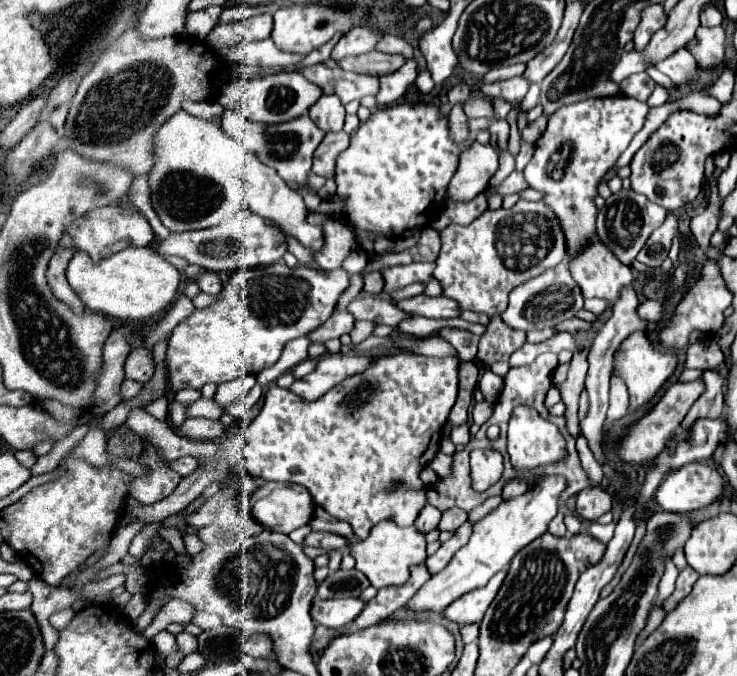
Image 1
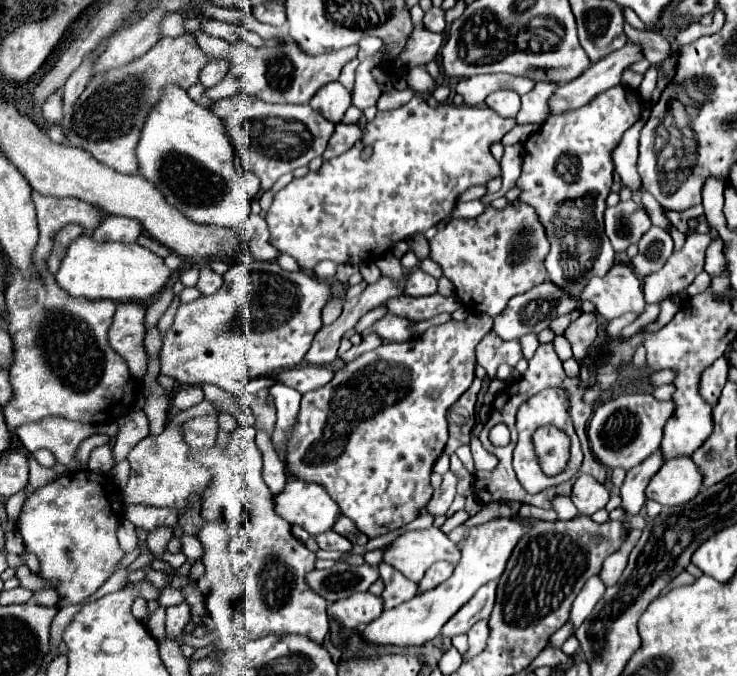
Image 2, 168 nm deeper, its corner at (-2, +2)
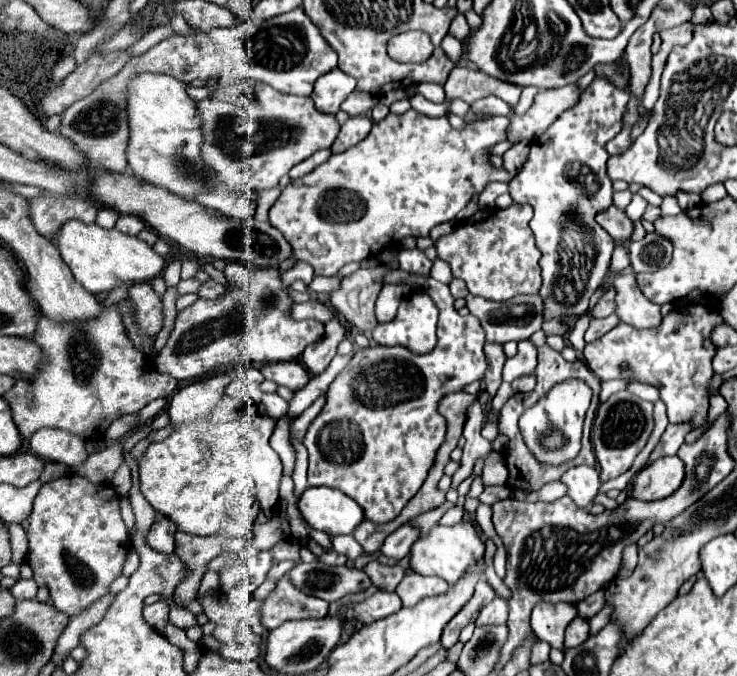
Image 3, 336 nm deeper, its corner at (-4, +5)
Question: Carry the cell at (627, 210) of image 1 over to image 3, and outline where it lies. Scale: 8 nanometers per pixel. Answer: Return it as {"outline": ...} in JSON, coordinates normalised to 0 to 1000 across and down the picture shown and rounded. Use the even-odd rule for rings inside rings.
{"outline":[[[828,305],[822,314],[814,314],[811,331],[836,355],[836,358],[849,358],[858,346],[858,325],[849,320],[847,311]]]}

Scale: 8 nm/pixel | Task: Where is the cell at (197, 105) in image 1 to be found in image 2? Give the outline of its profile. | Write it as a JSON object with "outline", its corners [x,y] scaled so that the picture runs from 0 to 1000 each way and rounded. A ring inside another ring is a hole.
{"outline":[[[270,121],[255,132],[255,141],[258,141],[258,146],[261,146],[261,149],[266,149],[266,152],[271,152],[274,158],[285,161],[285,158],[288,158],[288,149],[280,143],[280,138],[277,138],[277,135],[280,135],[280,132],[277,132],[277,126]]]}

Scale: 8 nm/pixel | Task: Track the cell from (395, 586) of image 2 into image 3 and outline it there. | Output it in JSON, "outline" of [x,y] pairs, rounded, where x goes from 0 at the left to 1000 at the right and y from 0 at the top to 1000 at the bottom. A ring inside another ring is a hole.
{"outline":[[[548,772],[537,787],[532,787],[524,796],[524,802],[518,808],[518,820],[545,828],[556,817],[556,805],[562,805],[567,790],[570,790],[570,784],[562,781],[559,772]]]}

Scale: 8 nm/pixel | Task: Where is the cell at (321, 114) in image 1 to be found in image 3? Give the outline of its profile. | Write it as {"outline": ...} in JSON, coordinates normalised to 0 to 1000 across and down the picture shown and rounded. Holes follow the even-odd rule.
{"outline":[[[453,101],[445,112],[434,112],[429,118],[421,145],[426,148],[431,166],[456,169],[461,163],[461,154],[480,130],[483,130],[483,118],[469,107],[464,107],[461,101]]]}

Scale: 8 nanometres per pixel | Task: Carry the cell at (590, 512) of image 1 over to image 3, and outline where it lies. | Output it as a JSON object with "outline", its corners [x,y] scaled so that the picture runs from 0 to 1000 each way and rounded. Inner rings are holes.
{"outline":[[[779,689],[773,692],[763,707],[763,716],[768,716],[771,722],[771,734],[782,743],[782,749],[787,751],[798,751],[806,740],[806,734],[811,731],[814,722],[814,704],[809,692],[801,689]]]}

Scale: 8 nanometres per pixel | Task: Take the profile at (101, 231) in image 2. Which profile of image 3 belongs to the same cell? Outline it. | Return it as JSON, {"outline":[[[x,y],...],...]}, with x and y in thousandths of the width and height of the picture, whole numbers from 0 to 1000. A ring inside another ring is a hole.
{"outline":[[[166,317],[157,328],[157,340],[168,343],[168,346],[176,346],[176,349],[185,349],[198,331],[187,322],[187,320],[179,320],[179,317]]]}

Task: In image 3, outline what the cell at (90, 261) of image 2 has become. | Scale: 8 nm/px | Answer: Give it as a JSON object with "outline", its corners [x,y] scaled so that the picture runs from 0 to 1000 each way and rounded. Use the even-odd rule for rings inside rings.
{"outline":[[[92,325],[81,343],[76,343],[73,361],[79,361],[84,385],[100,405],[100,414],[111,420],[122,435],[149,432],[163,417],[201,417],[220,405],[223,385],[185,349],[171,349],[157,337],[144,340],[133,331],[114,331],[109,325]]]}

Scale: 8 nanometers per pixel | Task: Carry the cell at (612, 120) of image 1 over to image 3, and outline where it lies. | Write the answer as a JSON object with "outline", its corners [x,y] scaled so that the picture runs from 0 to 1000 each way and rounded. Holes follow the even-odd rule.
{"outline":[[[806,115],[803,124],[790,136],[784,154],[763,166],[763,172],[757,172],[757,178],[752,178],[752,183],[746,183],[746,189],[719,213],[714,243],[689,272],[697,299],[719,302],[725,308],[719,337],[735,373],[735,423],[730,435],[735,438],[741,456],[738,473],[790,467],[798,459],[803,432],[817,420],[828,396],[833,355],[817,334],[811,334],[806,320],[830,302],[830,269],[822,257],[825,225],[820,222],[820,213],[844,192],[844,172],[849,166],[849,154],[852,136],[830,127],[820,115]]]}

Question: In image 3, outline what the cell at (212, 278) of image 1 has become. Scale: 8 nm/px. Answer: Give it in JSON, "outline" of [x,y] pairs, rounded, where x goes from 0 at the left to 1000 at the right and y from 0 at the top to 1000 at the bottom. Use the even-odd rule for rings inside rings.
{"outline":[[[282,414],[282,417],[274,420],[269,438],[271,438],[271,441],[280,441],[280,444],[293,444],[293,441],[299,441],[304,432],[307,432],[307,426],[304,426],[301,420],[296,420],[296,417],[290,417],[290,414]]]}

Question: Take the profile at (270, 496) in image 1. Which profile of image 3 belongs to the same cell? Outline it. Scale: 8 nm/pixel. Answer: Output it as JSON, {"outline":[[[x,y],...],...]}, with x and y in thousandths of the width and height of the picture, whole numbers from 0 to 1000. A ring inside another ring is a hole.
{"outline":[[[445,719],[415,722],[407,734],[404,754],[423,781],[448,793],[480,790],[480,781],[494,769],[494,757],[480,740]]]}

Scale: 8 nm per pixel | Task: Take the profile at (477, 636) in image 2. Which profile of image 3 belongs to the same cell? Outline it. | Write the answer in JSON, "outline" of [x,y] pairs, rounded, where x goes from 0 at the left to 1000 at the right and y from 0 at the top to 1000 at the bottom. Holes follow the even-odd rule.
{"outline":[[[673,882],[665,893],[659,893],[646,914],[646,923],[684,923],[689,917],[689,891],[678,882]]]}

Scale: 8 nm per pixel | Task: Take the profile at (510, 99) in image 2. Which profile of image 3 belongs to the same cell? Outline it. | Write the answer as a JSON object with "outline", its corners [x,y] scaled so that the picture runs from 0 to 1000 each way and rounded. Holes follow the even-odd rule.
{"outline":[[[659,142],[659,145],[654,145],[654,148],[646,148],[643,154],[640,154],[640,166],[646,169],[646,172],[692,172],[692,157],[684,151],[684,148],[678,148],[678,145],[673,145],[673,142]]]}

